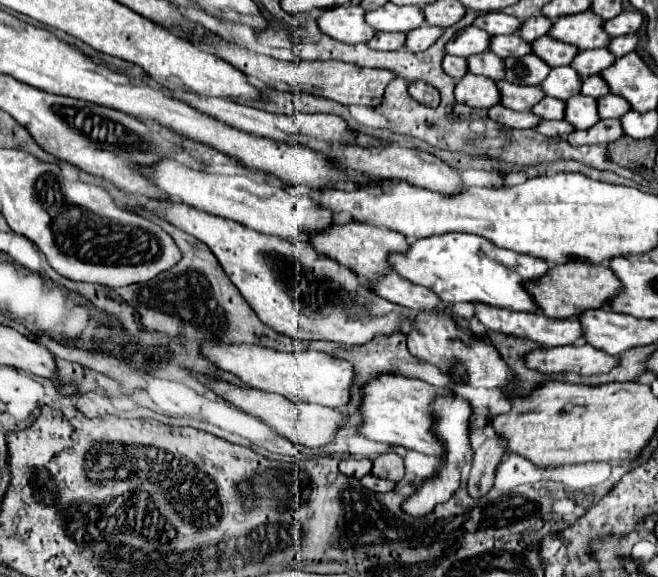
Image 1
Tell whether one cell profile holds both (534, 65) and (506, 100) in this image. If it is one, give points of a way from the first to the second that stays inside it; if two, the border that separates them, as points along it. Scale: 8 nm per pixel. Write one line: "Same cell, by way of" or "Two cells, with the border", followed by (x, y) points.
Two cells, with the border (504, 79), (507, 82), (513, 84), (522, 84), (529, 86), (540, 85)

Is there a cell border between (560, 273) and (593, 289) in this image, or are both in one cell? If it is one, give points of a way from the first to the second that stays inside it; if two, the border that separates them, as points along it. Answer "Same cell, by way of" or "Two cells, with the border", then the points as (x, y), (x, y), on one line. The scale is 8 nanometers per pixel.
Same cell, by way of (575, 280)

